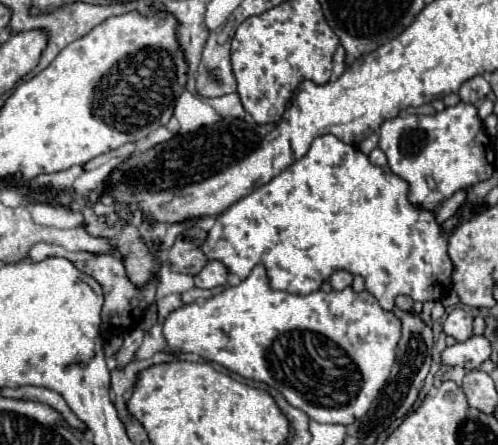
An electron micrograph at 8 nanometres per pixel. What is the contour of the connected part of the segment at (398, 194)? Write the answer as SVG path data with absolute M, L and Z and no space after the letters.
M321 135L321 137L317 137L311 143L311 149L309 149L309 153L303 159L295 161L291 167L287 167L283 173L279 173L267 185L261 185L259 189L255 189L247 197L243 197L237 203L233 203L227 211L223 211L215 219L215 225L211 227L205 243L201 245L201 251L205 253L205 257L209 261L221 261L227 267L227 271L233 273L233 275L237 275L239 279L247 279L253 267L263 265L267 269L267 277L269 277L269 287L271 289L279 289L279 291L287 291L287 293L295 293L295 295L309 295L309 293L319 291L321 285L325 281L329 281L335 271L343 269L343 271L349 271L351 275L361 275L365 279L367 291L379 301L379 305L383 305L383 309L391 311L393 309L393 301L395 301L397 295L409 295L413 301L425 303L425 301L441 301L451 291L455 265L453 265L449 253L447 253L447 243L449 243L449 237L453 235L453 231L463 221L465 221L465 217L461 217L459 223L453 229L443 231L443 225L435 219L435 211L429 211L425 207L417 207L417 205L413 205L409 201L409 185L407 185L407 181L403 181L401 177L397 177L389 167L377 167L377 165L373 165L369 161L369 157L365 153L361 153L357 147L343 143L337 137L333 137L333 135Z

